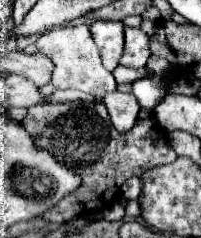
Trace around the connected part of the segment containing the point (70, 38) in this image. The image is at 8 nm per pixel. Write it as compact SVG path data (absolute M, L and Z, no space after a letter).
M88 25L50 29L36 39L36 47L38 47L38 53L46 55L54 63L54 75L50 83L56 89L70 89L70 87L80 89L84 93L90 93L94 99L104 99L106 93L116 91L114 75L102 65L102 57L90 35Z

